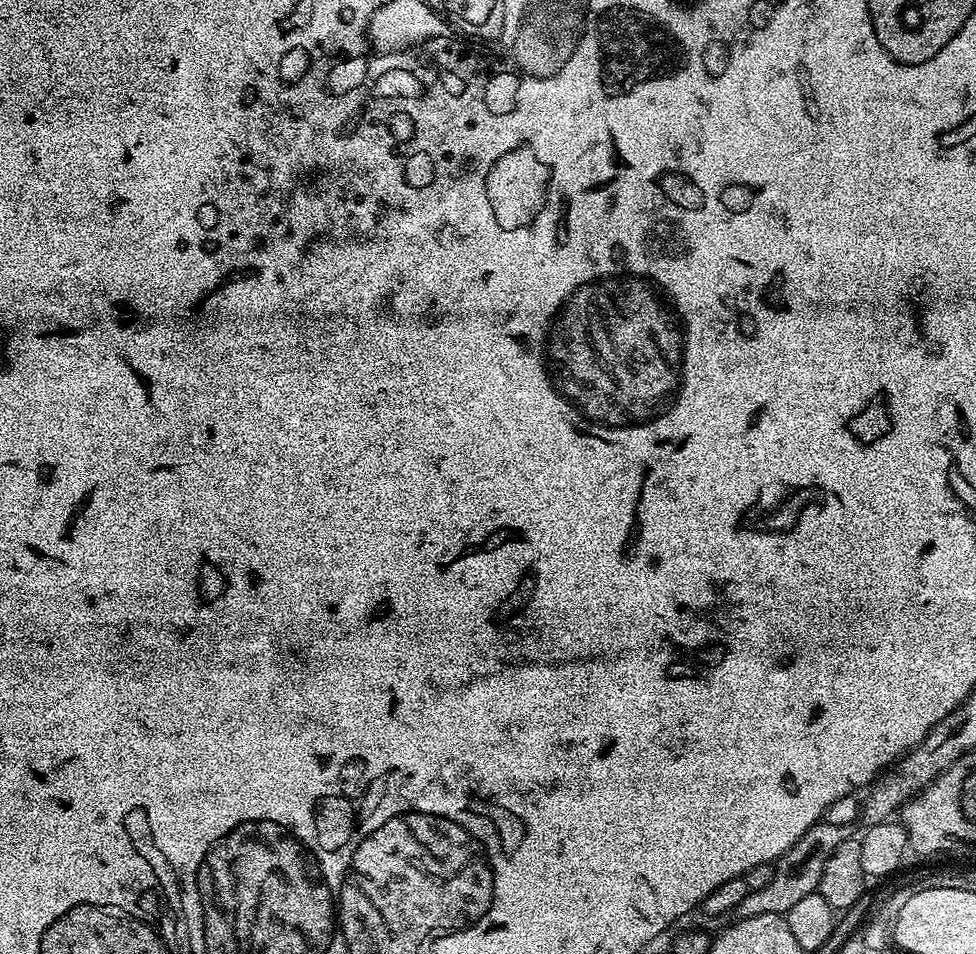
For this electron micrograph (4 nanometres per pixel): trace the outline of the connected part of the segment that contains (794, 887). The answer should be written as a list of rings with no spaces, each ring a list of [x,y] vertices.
[[[823,822],[810,826],[806,834],[802,834],[802,838],[798,838],[798,842],[794,842],[794,846],[790,846],[790,850],[786,850],[780,855],[780,859],[775,861],[770,882],[766,882],[766,886],[761,888],[749,890],[742,902],[728,912],[707,917],[707,931],[712,934],[722,932],[729,924],[746,918],[758,918],[758,914],[784,916],[801,898],[806,898],[806,894],[819,889],[822,870],[830,854],[849,838],[849,826],[830,826]]]

